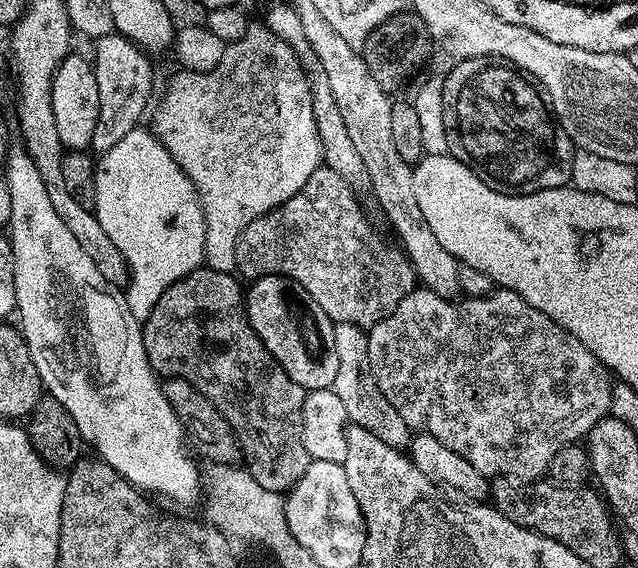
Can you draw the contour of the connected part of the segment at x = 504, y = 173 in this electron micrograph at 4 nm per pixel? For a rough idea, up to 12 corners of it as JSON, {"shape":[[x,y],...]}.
{"shape":[[492,55],[444,75],[448,154],[484,185],[570,183],[546,89]]}

